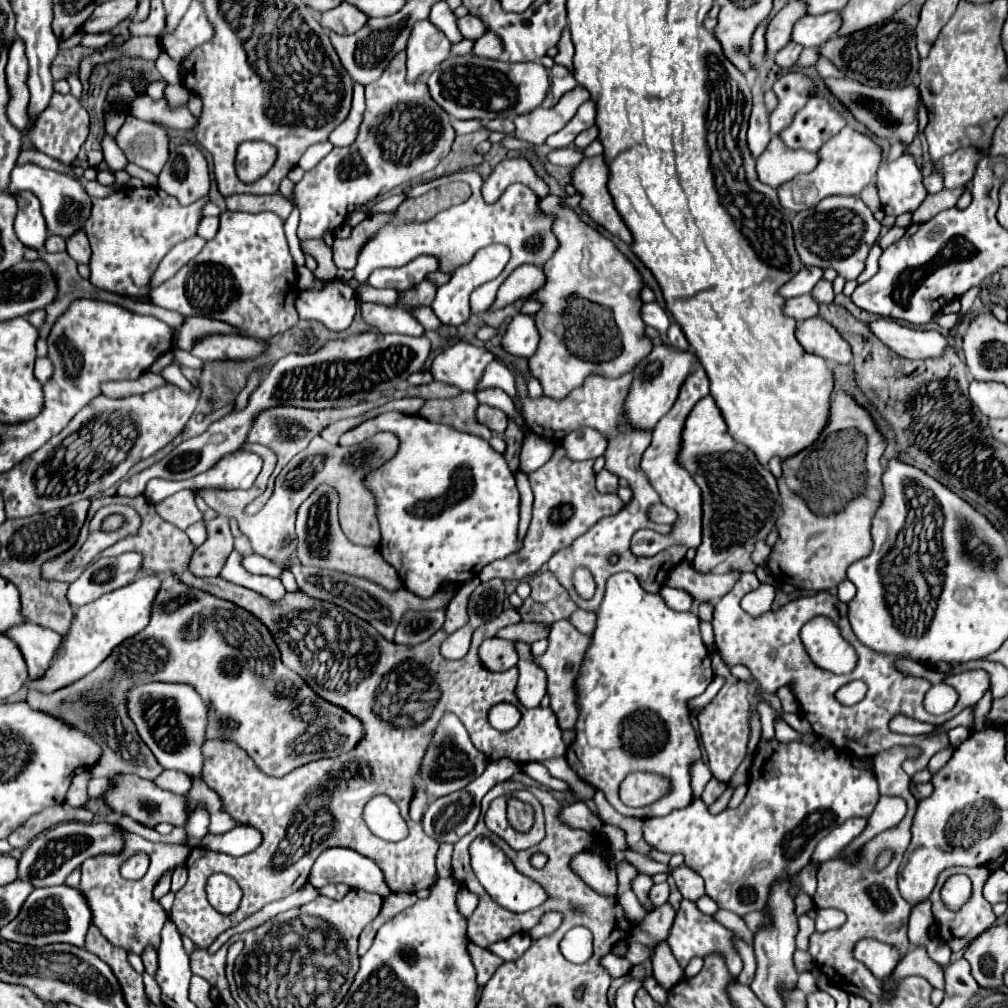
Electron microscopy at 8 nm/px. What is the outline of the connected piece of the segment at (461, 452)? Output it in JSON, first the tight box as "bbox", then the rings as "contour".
{"bbox":[348,412,522,598],"contour":[[[386,412],[366,420],[348,430],[348,436],[372,436],[376,432],[392,432],[400,440],[396,456],[368,472],[364,484],[376,500],[376,518],[380,524],[378,550],[398,572],[404,588],[420,598],[432,598],[444,580],[466,582],[478,576],[482,566],[520,550],[522,542],[516,538],[520,496],[514,474],[508,470],[504,456],[492,450],[486,440],[446,424],[432,424],[420,416],[404,416],[400,412]]]}

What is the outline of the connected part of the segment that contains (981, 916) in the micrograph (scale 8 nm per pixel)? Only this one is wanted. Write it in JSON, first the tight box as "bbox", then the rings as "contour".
{"bbox":[938,868,996,950],"contour":[[[950,868],[950,876],[952,874],[966,874],[972,880],[972,896],[960,910],[952,912],[950,924],[938,924],[938,934],[952,950],[962,950],[976,936],[988,930],[994,924],[996,916],[992,912],[992,906],[982,896],[984,878],[988,878],[988,868]]]}

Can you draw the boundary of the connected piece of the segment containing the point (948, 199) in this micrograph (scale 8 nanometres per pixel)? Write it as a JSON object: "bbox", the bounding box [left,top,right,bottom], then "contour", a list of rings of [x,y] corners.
{"bbox":[912,186,966,224],"contour":[[[966,186],[956,188],[956,190],[942,190],[942,192],[938,192],[938,194],[926,196],[926,200],[920,204],[920,208],[912,214],[912,222],[920,224],[920,222],[924,222],[924,220],[934,218],[934,216],[936,216],[938,212],[942,212],[942,210],[956,206],[956,200],[962,196],[964,190],[966,190]]]}

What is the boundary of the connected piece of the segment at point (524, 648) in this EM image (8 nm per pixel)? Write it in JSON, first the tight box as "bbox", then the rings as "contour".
{"bbox":[516,642,546,706],"contour":[[[516,642],[516,652],[520,656],[520,680],[518,680],[518,700],[524,700],[524,706],[538,706],[544,696],[546,696],[546,678],[544,670],[540,670],[536,664],[532,664],[532,652],[530,644]]]}

